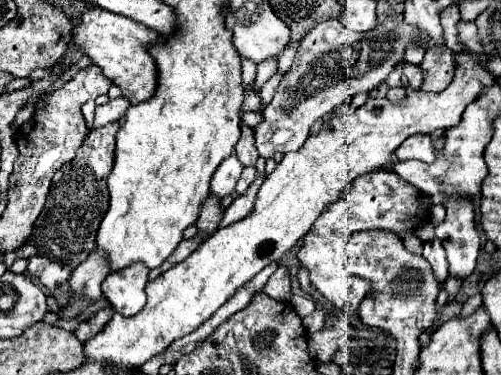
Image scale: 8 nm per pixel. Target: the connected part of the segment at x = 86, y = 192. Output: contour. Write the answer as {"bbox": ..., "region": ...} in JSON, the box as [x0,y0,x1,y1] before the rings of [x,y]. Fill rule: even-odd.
{"bbox":[30,121,120,265],"region":[[[114,121],[100,129],[92,129],[82,141],[76,157],[54,173],[44,211],[36,219],[30,237],[40,257],[70,265],[70,259],[86,259],[88,253],[94,251],[98,225],[108,211],[106,177],[114,165],[114,139],[118,127],[120,123]]]}

